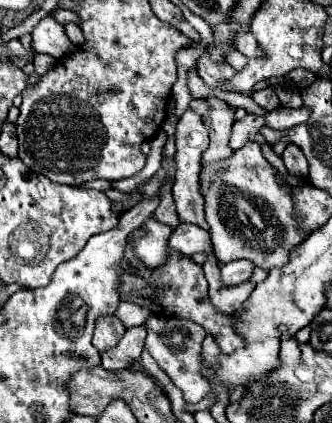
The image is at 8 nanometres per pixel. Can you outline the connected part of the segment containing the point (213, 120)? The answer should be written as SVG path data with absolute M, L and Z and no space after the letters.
M213 95L205 97L205 101L211 107L211 113L203 117L211 143L209 149L203 153L203 165L231 157L229 135L231 135L231 125L235 123L235 111L225 101Z

